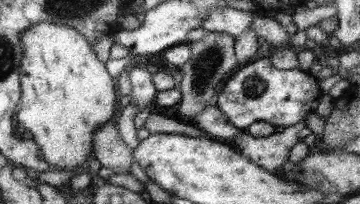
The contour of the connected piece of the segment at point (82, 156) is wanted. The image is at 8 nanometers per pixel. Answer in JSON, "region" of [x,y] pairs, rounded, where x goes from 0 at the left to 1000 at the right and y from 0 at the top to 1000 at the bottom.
{"region":[[[111,108],[58,167],[64,279],[56,299],[53,392],[58,485],[44,549],[44,588],[89,657],[86,696],[106,716],[108,760],[150,833],[206,843],[239,814],[239,784],[258,755],[258,676],[275,618],[308,598],[331,564],[325,392],[297,353],[289,304],[267,275],[256,221],[244,216],[208,137]]]}

